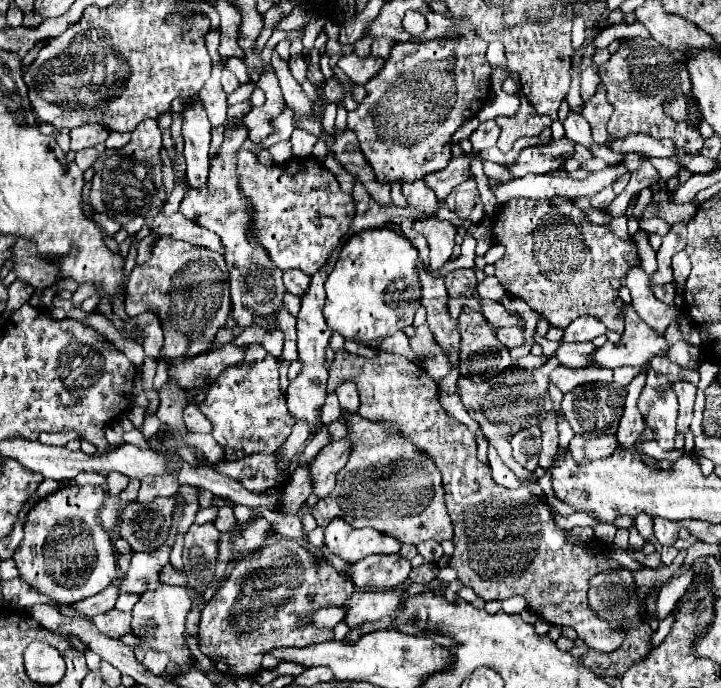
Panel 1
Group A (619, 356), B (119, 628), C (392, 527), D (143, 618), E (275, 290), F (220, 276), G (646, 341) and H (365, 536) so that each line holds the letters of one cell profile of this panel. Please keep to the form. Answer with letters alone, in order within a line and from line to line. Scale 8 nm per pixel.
A G
B
C
D
E
F
H

